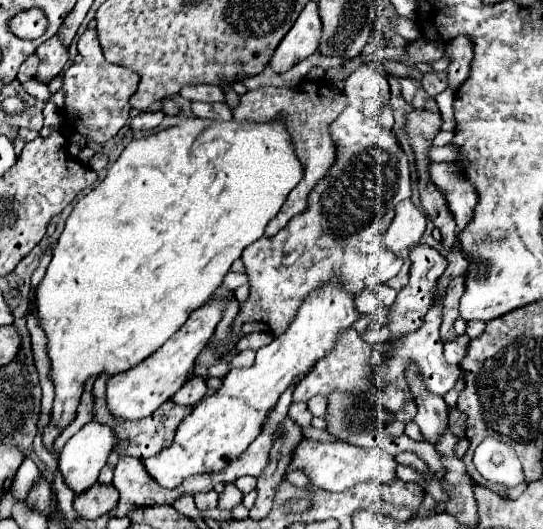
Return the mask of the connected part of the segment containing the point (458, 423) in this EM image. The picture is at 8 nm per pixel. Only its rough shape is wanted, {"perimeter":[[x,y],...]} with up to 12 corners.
{"perimeter":[[450,411],[450,431],[464,437],[466,415]]}

